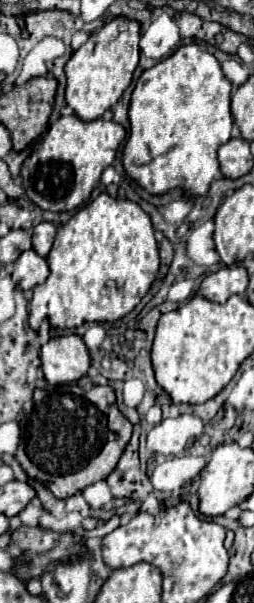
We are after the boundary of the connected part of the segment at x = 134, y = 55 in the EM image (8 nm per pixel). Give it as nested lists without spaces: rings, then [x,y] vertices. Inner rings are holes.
[[[117,16],[111,22],[97,28],[89,40],[73,52],[65,64],[67,90],[65,100],[81,120],[101,118],[105,110],[113,108],[121,94],[127,90],[133,78],[133,70],[139,64],[139,34],[141,24],[125,16]]]

